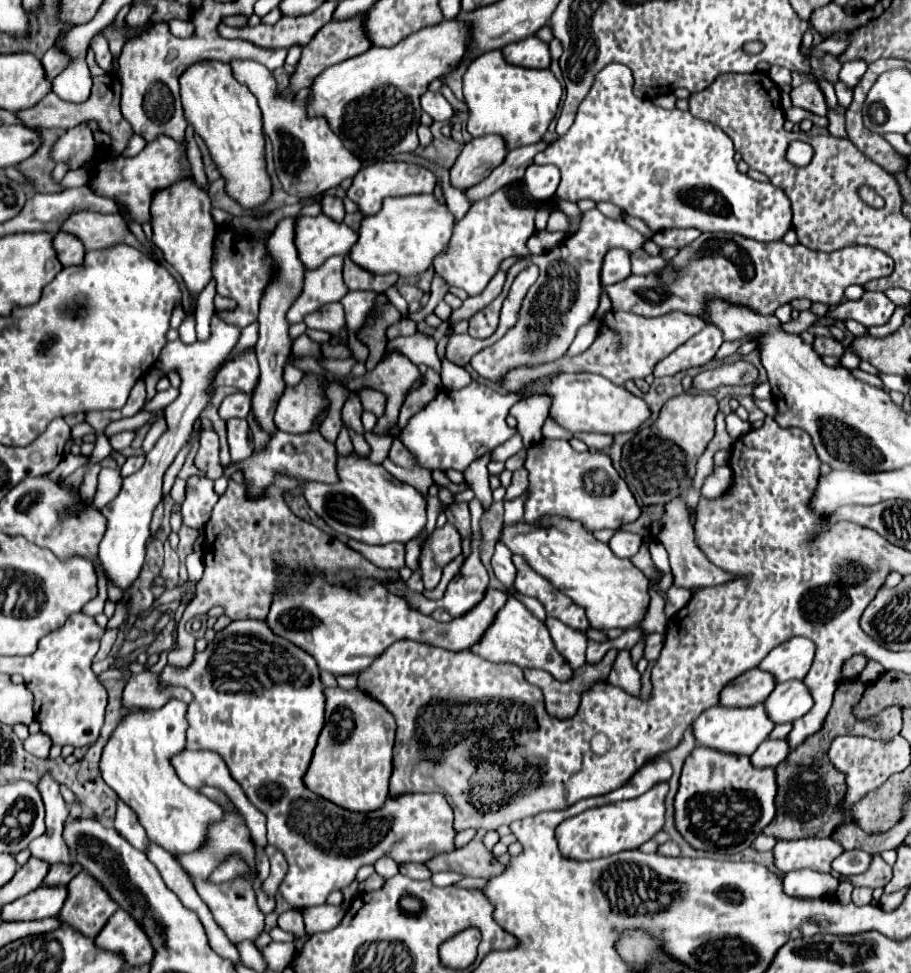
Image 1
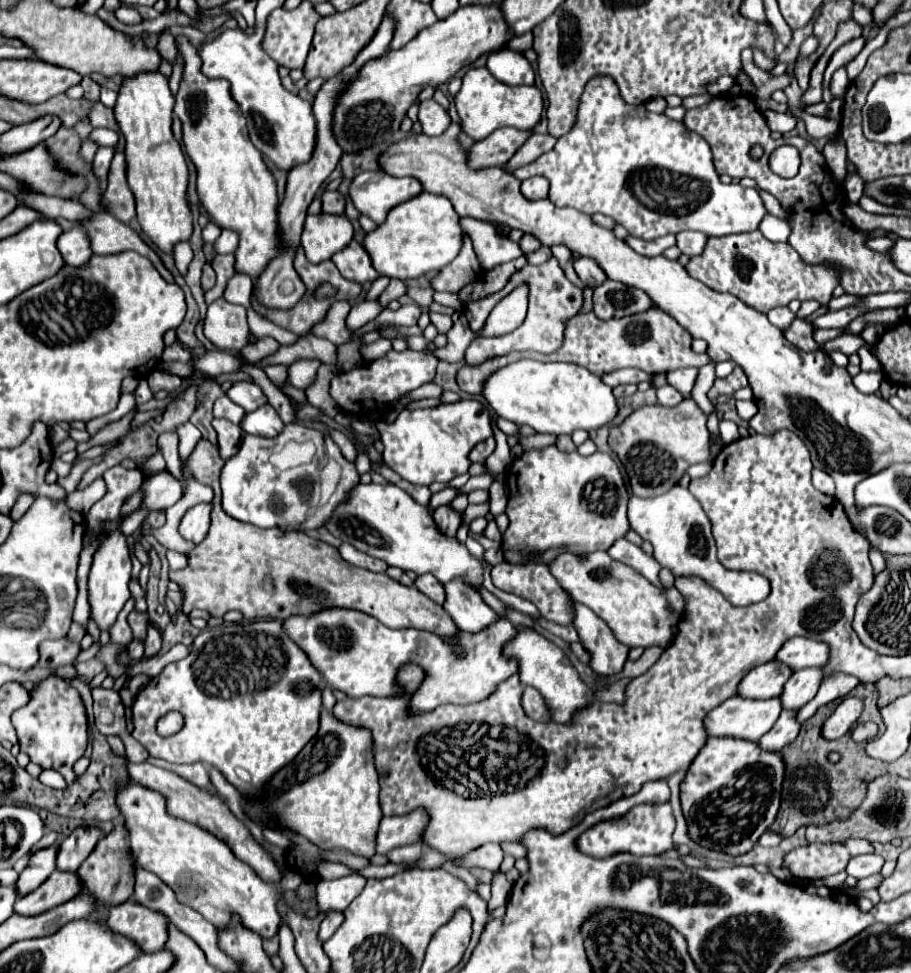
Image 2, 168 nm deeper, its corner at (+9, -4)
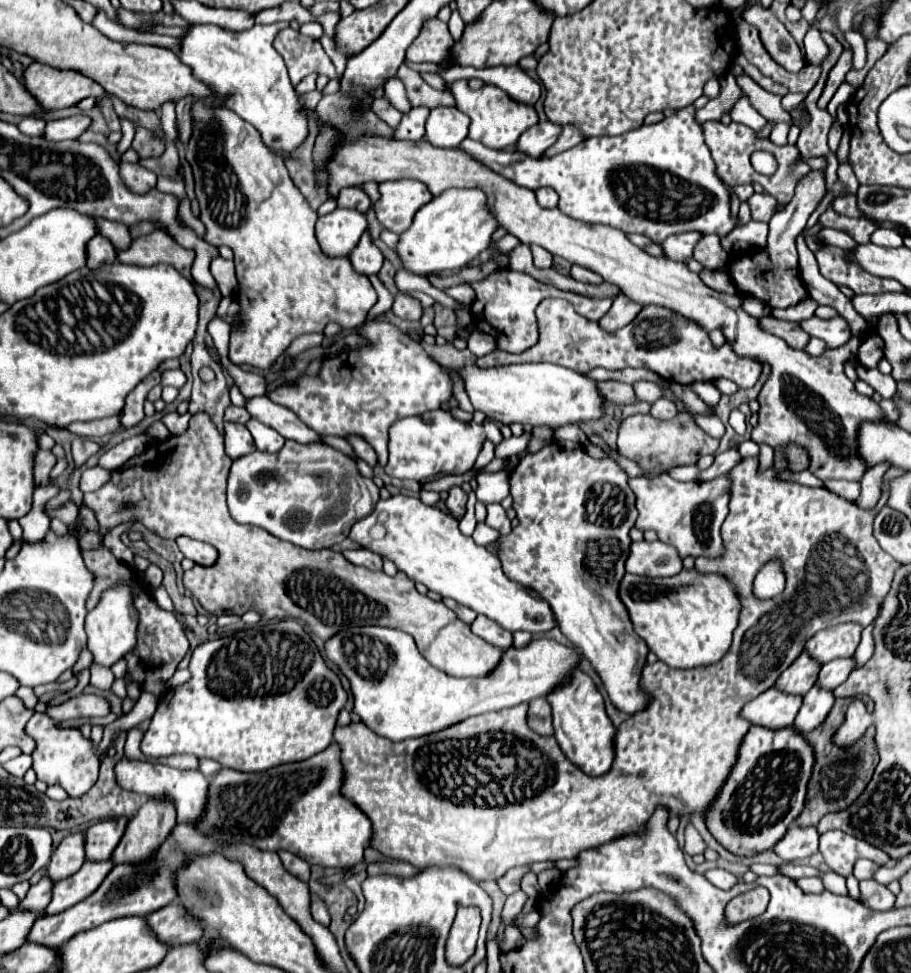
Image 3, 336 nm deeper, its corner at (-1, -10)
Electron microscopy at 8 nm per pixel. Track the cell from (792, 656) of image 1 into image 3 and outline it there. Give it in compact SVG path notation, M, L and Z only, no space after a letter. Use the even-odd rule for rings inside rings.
M837 624L817 632L807 644L805 650L813 654L819 662L831 662L833 658L849 658L855 654L861 640L863 626L861 624Z

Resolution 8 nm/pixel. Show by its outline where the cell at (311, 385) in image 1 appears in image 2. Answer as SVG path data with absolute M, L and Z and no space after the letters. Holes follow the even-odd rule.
M263 404L261 408L257 408L255 412L249 412L245 416L245 420L241 422L241 428L247 434L255 434L255 436L263 436L263 438L275 438L285 428L285 424L271 404Z

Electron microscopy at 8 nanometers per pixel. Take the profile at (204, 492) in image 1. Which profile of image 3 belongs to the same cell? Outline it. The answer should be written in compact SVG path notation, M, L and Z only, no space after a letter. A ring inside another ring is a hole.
M177 538L177 546L185 558L193 560L199 566L213 566L217 562L217 550L209 544L193 542L191 538Z

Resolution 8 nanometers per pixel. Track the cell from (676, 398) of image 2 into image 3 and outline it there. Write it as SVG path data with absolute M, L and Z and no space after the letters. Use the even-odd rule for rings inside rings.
M659 398L657 402L651 404L649 414L651 414L653 418L657 418L657 420L671 420L671 418L677 416L677 408L675 408L673 402L669 402L669 400L665 400L665 398Z

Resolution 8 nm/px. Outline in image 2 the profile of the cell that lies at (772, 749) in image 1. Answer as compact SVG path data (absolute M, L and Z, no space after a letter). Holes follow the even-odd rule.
M781 712L775 726L759 740L759 748L763 752L781 752L791 744L799 734L799 724L795 722L795 712Z

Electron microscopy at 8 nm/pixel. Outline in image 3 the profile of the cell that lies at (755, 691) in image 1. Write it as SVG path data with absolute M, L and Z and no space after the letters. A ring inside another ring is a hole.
M801 652L801 656L781 674L775 688L785 690L787 694L805 696L809 688L817 682L819 670L821 670L821 662L817 662L809 652Z

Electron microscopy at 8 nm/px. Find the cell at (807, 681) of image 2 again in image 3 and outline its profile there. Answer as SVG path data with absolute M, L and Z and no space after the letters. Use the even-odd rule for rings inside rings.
M835 658L827 664L823 664L821 672L819 672L819 686L825 686L827 690L837 688L841 682L845 682L849 678L849 674L855 670L855 658Z

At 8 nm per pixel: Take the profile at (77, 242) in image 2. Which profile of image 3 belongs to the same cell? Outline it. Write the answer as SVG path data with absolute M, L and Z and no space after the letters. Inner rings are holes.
M97 234L89 240L89 254L87 254L87 266L99 268L103 264L113 264L117 260L117 250L111 244L109 238Z

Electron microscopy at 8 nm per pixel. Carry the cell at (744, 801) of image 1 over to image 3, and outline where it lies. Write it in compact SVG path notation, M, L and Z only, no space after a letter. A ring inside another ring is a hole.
M751 726L721 798L705 814L709 832L733 854L753 856L773 848L803 810L813 762L815 754L811 744L793 726L779 730Z

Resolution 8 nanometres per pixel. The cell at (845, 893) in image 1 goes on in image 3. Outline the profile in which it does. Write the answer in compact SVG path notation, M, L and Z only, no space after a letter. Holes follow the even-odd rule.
M863 880L859 882L861 886L861 902L869 906L871 910L891 910L895 904L895 894L891 890L875 880Z

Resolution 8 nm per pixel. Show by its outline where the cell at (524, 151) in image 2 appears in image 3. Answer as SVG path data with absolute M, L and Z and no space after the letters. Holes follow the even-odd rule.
M565 126L565 130L561 132L561 138L559 138L559 142L555 142L553 144L553 148L549 148L543 156L553 156L553 154L559 154L559 152L565 152L565 150L569 150L569 148L573 148L575 144L579 144L579 142L583 142L585 140L585 136L583 136L583 132L577 128L573 128L573 126Z

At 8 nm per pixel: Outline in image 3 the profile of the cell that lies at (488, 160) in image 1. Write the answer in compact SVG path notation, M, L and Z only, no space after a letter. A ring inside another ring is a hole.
M539 122L537 126L531 126L525 134L521 134L517 142L517 150L525 152L529 156L543 156L543 152L553 146L561 134L561 126L553 122Z

